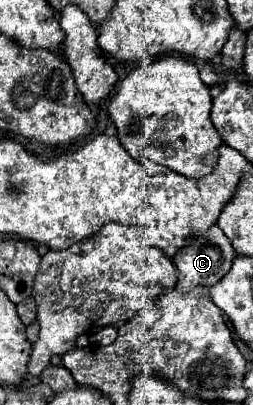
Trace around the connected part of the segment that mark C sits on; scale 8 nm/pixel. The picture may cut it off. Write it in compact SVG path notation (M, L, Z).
M218 224L210 226L208 234L198 234L198 238L192 238L190 246L184 246L176 256L174 256L174 264L178 268L178 282L176 288L182 292L192 290L194 286L202 284L202 286L214 286L214 282L222 280L224 274L228 274L232 260L234 260L234 248L230 246L230 240L226 238L226 234L220 230Z

